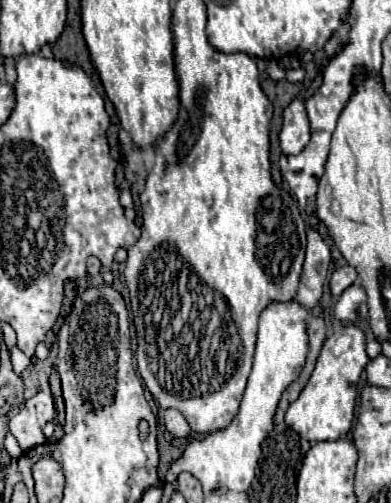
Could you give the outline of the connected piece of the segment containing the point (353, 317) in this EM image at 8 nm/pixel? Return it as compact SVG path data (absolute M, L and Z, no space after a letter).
M352 283L338 299L334 307L334 315L340 321L362 321L368 317L368 303L366 303L366 291L360 287L360 283Z

